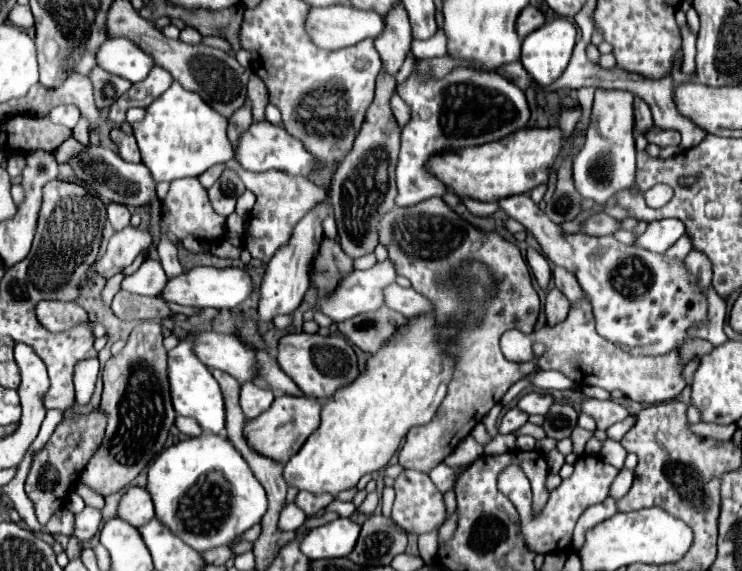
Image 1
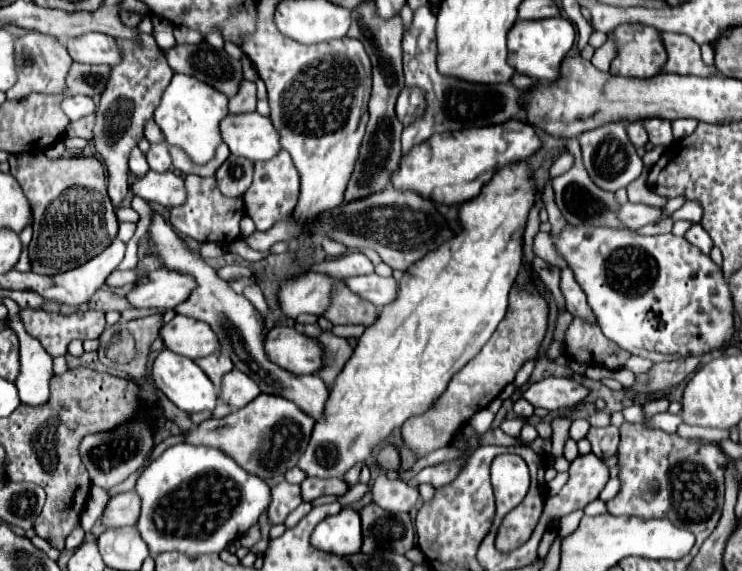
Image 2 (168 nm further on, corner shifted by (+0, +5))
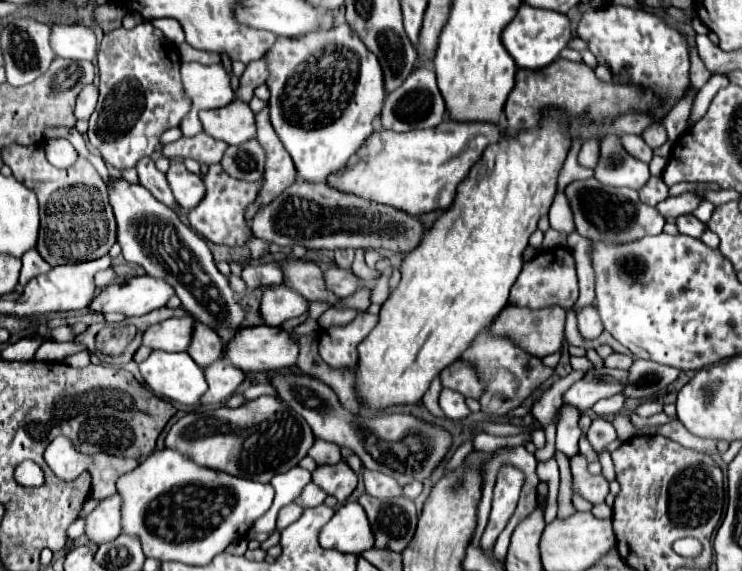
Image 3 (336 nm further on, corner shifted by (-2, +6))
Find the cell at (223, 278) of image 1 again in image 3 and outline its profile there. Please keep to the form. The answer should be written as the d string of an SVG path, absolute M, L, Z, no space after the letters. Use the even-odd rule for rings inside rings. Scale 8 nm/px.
M148 274L130 278L124 284L112 284L104 288L90 304L94 312L122 312L126 316L142 316L156 308L166 306L174 296L174 288L164 278L152 278Z

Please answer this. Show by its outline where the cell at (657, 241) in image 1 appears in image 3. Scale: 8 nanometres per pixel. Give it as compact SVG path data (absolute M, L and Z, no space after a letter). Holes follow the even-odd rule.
M702 200L700 204L698 204L698 208L692 212L698 220L702 220L704 224L710 220L710 216L712 216L712 210L714 210L714 204L710 204L708 200Z

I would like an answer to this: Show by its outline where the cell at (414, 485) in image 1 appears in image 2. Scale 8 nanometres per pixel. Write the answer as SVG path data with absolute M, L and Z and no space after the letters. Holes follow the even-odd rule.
M378 475L370 487L372 501L388 511L410 511L418 499L418 487L410 487L400 479Z

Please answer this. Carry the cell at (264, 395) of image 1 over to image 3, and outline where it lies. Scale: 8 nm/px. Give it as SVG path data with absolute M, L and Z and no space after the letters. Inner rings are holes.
M222 360L222 362L216 362L214 366L208 366L204 374L206 374L206 382L210 388L202 396L200 404L218 406L220 402L236 394L236 390L244 382L244 372L238 370L230 360Z

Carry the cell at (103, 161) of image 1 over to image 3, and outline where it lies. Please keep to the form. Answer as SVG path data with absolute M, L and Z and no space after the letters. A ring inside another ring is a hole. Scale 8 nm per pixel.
M170 164L170 170L166 174L170 190L178 202L178 206L188 212L192 210L200 198L204 196L204 182L200 176L186 170L184 164Z

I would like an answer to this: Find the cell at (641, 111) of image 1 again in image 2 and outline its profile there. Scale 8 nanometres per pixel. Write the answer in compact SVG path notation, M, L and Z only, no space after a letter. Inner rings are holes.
M640 121L626 125L626 133L628 133L628 139L632 141L632 145L634 145L636 149L642 147L642 145L648 141L648 135L646 135L646 131L644 131L644 127L642 127Z

